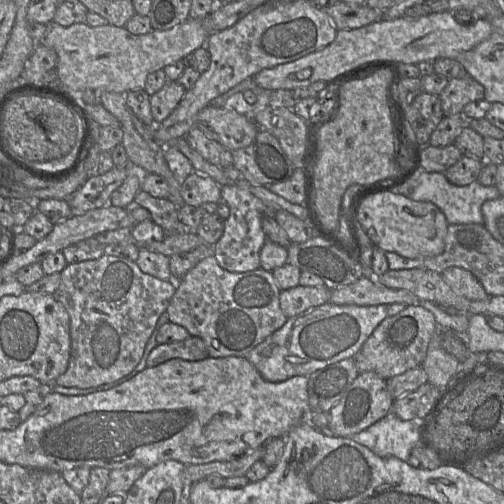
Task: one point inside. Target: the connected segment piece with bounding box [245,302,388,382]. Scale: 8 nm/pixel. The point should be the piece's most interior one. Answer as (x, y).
(326, 334)

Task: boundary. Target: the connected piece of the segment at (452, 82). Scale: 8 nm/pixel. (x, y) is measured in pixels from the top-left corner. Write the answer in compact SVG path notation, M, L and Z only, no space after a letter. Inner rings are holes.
M466 75L450 79L439 95L443 115L461 115L466 104L482 100L484 96L484 87L472 77Z

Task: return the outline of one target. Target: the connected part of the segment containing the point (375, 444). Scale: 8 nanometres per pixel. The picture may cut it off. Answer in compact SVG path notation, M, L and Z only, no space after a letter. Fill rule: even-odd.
M389 412L351 439L381 457L394 456L408 461L411 451L420 445L419 423L418 420L402 420Z

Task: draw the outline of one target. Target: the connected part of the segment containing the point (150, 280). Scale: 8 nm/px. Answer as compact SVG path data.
M104 254L95 260L68 264L61 272L60 285L52 296L64 306L70 317L70 357L67 370L54 385L86 389L114 382L131 373L139 364L176 289L174 280L161 280L146 274L128 258Z

